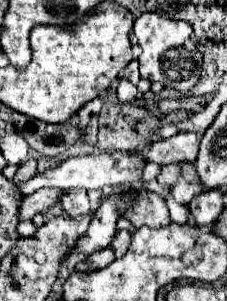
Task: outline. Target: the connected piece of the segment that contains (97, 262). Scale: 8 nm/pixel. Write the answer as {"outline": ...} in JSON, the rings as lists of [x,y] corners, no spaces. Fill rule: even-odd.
{"outline":[[[107,247],[105,251],[97,251],[89,255],[85,261],[77,263],[77,271],[97,271],[97,269],[107,267],[111,261],[115,261],[115,253],[111,247]]]}

